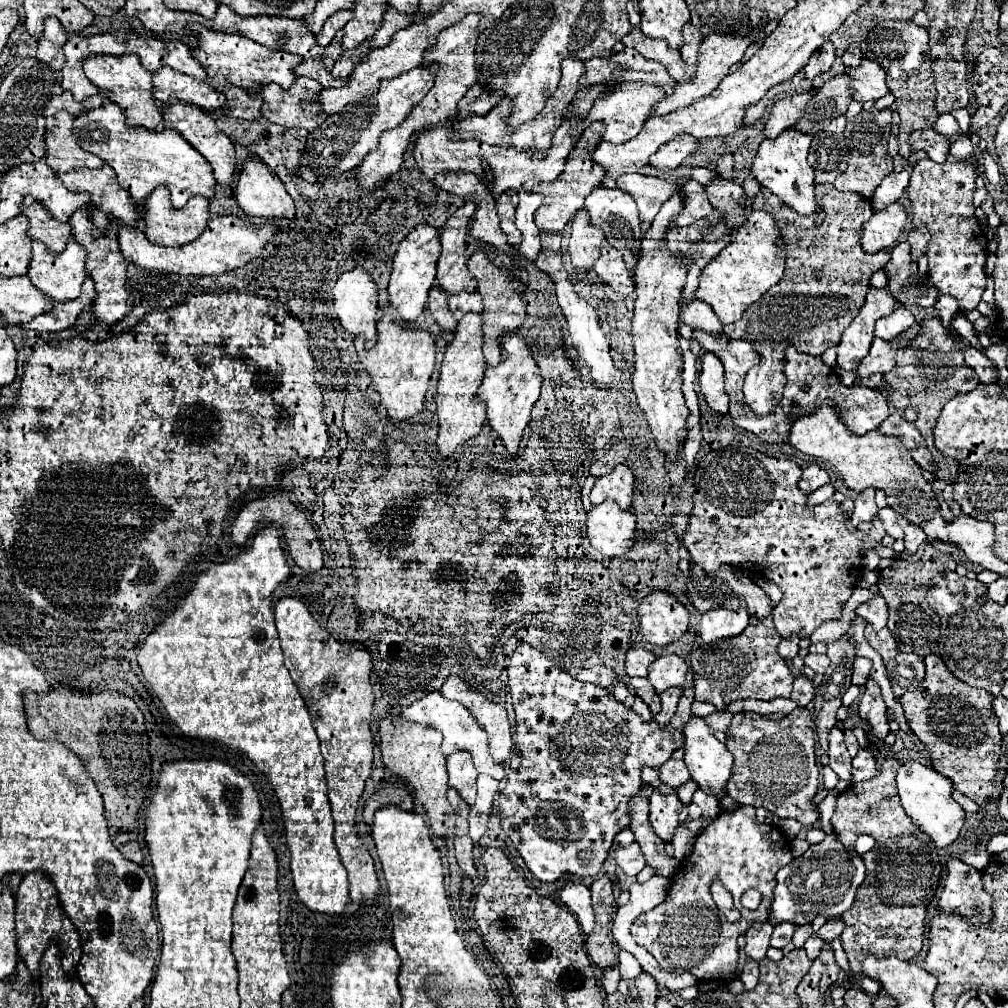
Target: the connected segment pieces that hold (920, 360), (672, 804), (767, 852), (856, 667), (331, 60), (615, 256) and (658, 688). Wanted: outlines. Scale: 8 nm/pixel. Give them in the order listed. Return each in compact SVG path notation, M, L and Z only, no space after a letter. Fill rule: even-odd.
M931 318L931 320L923 320L921 322L921 334L913 338L913 346L901 350L901 362L885 374L885 382L889 384L889 404L895 408L907 408L913 406L919 410L919 418L915 422L915 426L919 428L921 436L927 440L927 446L931 448L931 452L937 458L937 474L935 478L939 480L949 480L955 478L957 474L957 464L949 464L945 460L939 458L939 452L933 448L933 430L935 430L935 422L943 410L943 406L957 394L975 390L979 384L979 378L975 374L973 368L969 368L965 364L963 358L963 350L961 344L955 342L949 332L941 326L939 318ZM935 338L937 338L937 350L945 350L945 352L933 352L935 350Z
M653 792L649 796L649 822L653 832L663 840L663 842L671 842L673 832L677 828L679 822L679 812L683 808L681 800L677 798L677 794L659 794Z
M741 806L735 812L723 810L713 820L713 824L697 836L691 856L681 862L681 870L677 870L671 880L667 898L653 910L643 912L635 918L631 936L639 946L653 954L661 968L667 972L689 972L699 982L729 982L733 980L733 972L739 960L737 938L745 934L749 922L767 920L773 902L775 874L791 860L793 856L783 832L777 826L757 822L753 806ZM715 880L719 880L733 894L735 906L741 912L739 922L727 922L727 918L717 912L717 906L709 892L709 886ZM749 888L757 888L763 896L755 912L749 912L741 906L741 896Z
M855 658L855 662L853 662L853 684L865 684L869 670L871 670L871 660Z
M339 30L337 36L333 38L333 42L327 46L327 54L325 54L325 68L327 68L327 70L331 70L333 64L335 64L335 62L341 58L341 54L343 54L341 40L343 40L343 32Z
M607 242L603 244L603 250L601 250L601 256L599 260L595 262L593 270L599 274L601 280L607 280L607 284L621 292L621 294L629 294L633 292L633 280L625 268L625 262L623 262L623 256L621 252L617 252L613 246L609 246Z
M669 654L669 656L659 656L649 666L647 678L651 680L655 692L661 694L671 686L683 686L685 678L687 678L687 670L689 670L689 666L685 664L683 658L679 658L677 654Z

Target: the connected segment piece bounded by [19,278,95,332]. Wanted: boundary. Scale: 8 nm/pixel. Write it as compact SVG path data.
M91 278L85 280L83 292L79 298L69 302L59 302L49 314L41 314L39 318L33 318L25 326L19 326L23 330L39 330L39 332L61 332L75 324L79 314L89 308L95 300L95 284Z

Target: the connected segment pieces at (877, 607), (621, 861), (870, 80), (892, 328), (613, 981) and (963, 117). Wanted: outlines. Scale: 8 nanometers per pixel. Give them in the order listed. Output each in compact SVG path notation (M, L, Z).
M877 596L871 602L861 604L857 608L857 614L865 618L873 626L873 630L881 630L887 626L887 602L883 596Z
M633 842L629 848L617 848L615 860L627 876L637 876L645 868L645 856L641 854L637 842Z
M863 60L855 68L845 68L845 74L851 78L849 90L857 102L875 102L889 92L885 82L885 72L871 60Z
M899 306L893 314L877 320L877 324L875 324L875 336L883 338L883 340L893 340L899 334L907 332L913 324L915 324L913 314L907 308Z
M613 968L613 970L607 970L603 976L601 976L601 986L607 994L613 994L617 990L617 984L619 984L619 970Z
M966 108L953 110L951 115L958 122L959 128L962 130L963 134L967 135L971 121L971 116L969 115L968 110Z

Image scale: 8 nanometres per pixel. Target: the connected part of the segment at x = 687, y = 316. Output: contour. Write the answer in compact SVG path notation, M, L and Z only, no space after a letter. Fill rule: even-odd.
M695 300L689 306L681 306L681 320L695 330L703 330L709 334L723 334L723 324L713 314L713 310L709 310L709 306L705 306L703 302Z

